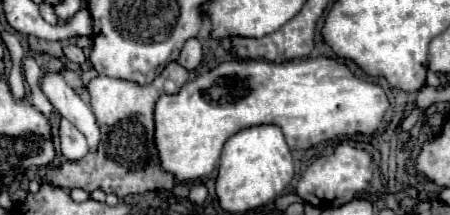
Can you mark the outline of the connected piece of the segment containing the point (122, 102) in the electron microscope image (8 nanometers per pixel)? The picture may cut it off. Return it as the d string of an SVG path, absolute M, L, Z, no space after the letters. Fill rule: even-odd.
M176 61L168 63L150 87L138 87L130 81L104 75L92 79L86 89L90 95L90 107L102 131L102 141L98 143L98 149L90 151L84 159L64 161L56 171L54 185L62 189L80 187L84 191L102 189L104 193L116 193L120 199L134 193L172 189L174 175L160 167L154 143L154 105L162 95L176 93L184 83L188 83L188 79L190 73ZM166 81L172 81L176 87L164 87Z

